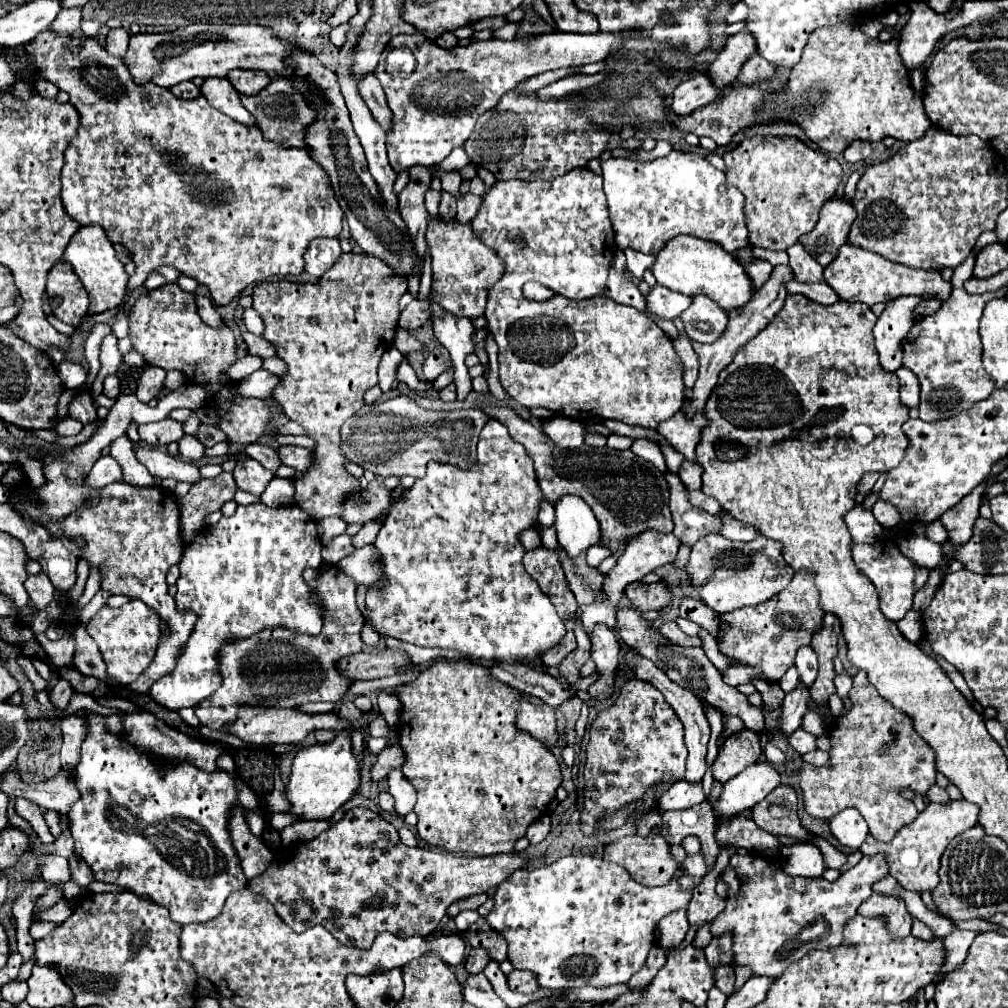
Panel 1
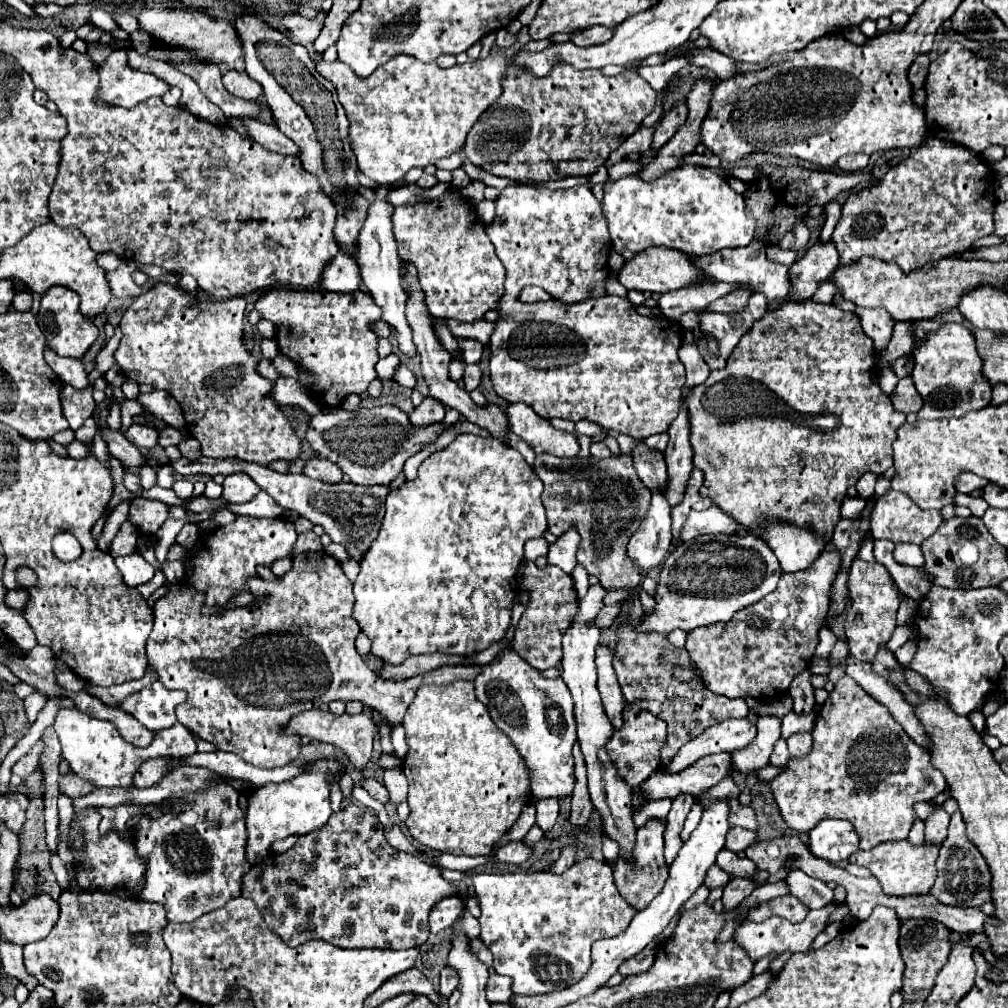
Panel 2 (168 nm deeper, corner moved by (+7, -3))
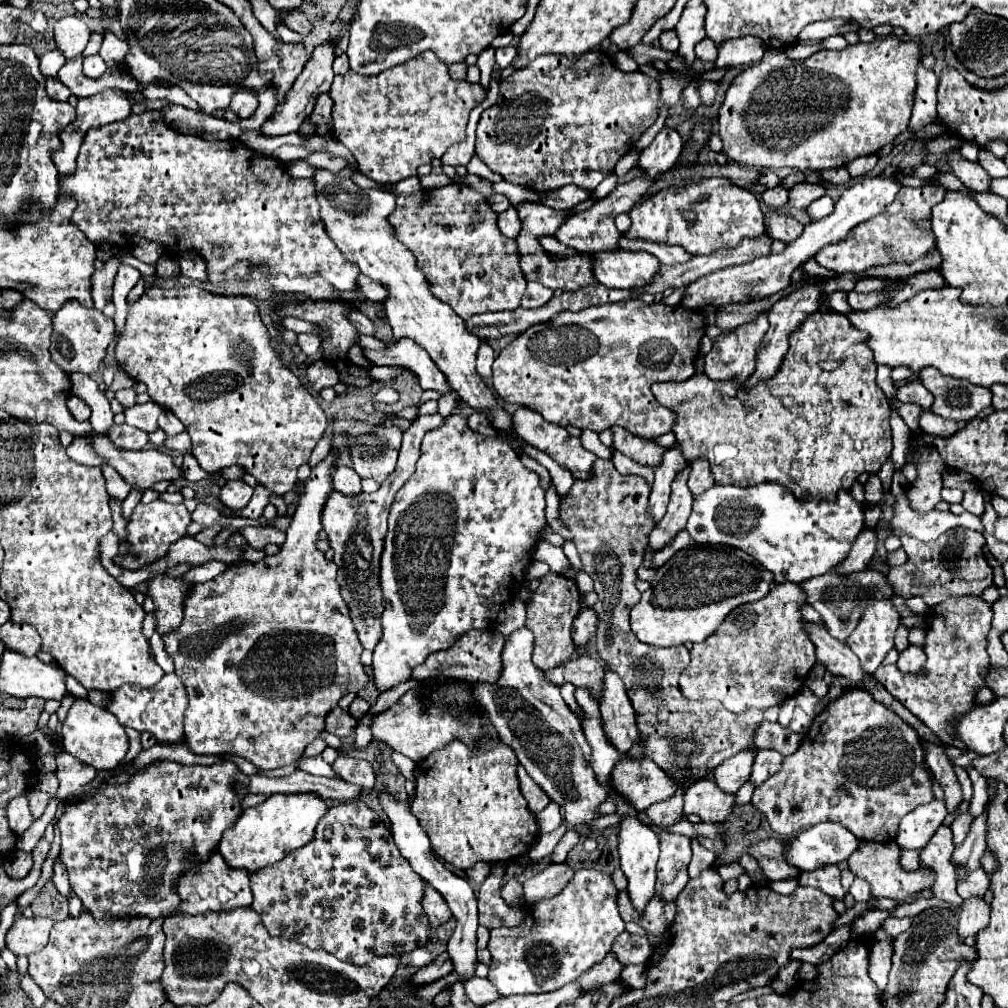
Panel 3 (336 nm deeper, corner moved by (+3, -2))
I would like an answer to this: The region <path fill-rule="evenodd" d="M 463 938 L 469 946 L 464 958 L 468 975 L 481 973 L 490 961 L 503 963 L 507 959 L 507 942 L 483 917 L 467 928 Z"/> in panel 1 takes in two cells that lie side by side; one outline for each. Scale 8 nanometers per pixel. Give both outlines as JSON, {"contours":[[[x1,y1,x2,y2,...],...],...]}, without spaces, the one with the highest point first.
{"contours":[[[480,917,472,923,463,934,469,948,482,948,487,951,490,961,503,963,507,959,508,945,505,939,497,933,489,923]],[[469,948,464,958,465,971,468,975,475,975,485,970,488,963,490,963,487,951,482,948]]]}

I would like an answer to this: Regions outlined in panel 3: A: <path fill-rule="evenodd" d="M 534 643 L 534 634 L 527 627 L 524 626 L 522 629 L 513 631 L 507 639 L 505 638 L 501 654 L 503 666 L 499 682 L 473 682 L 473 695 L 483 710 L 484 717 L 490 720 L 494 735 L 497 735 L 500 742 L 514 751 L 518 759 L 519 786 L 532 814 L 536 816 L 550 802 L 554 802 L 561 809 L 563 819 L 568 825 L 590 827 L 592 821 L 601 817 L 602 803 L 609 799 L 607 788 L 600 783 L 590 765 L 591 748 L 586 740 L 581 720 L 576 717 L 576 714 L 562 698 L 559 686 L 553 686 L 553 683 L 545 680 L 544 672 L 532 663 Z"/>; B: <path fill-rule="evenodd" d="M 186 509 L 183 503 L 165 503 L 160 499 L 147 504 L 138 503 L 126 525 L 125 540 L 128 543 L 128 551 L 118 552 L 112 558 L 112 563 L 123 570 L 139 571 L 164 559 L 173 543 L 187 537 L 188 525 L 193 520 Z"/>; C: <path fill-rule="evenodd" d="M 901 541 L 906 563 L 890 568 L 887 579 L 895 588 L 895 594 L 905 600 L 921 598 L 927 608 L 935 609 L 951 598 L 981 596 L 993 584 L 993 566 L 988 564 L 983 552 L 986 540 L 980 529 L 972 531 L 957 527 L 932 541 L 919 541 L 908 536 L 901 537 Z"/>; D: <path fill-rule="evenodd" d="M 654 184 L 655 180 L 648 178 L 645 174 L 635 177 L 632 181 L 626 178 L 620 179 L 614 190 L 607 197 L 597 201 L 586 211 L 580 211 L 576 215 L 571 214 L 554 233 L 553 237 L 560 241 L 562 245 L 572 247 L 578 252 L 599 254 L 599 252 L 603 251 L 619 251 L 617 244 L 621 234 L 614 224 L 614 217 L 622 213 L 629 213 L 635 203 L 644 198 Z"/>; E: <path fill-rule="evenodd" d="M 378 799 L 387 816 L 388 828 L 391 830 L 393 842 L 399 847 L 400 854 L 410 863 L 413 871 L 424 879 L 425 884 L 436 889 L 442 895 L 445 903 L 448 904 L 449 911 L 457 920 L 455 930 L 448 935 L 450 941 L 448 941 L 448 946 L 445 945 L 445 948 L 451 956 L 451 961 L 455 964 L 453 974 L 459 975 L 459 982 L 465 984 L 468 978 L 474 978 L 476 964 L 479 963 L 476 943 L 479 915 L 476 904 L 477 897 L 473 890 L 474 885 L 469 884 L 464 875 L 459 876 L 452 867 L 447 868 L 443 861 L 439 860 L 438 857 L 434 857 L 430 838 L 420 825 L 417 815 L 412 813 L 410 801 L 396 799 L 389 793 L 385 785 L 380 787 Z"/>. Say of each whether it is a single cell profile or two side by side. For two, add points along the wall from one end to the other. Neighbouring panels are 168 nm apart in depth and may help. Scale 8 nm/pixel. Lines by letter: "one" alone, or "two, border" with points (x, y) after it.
A: two, border (518, 761), (527, 774), (548, 795), (551, 801)
B: one
C: one
D: one
E: one

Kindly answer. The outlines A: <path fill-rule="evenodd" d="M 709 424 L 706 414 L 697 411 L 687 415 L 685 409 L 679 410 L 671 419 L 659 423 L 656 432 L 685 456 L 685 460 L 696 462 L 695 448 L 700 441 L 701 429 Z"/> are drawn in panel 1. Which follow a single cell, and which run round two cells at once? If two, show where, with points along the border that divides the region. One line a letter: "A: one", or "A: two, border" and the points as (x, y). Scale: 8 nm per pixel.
A: one

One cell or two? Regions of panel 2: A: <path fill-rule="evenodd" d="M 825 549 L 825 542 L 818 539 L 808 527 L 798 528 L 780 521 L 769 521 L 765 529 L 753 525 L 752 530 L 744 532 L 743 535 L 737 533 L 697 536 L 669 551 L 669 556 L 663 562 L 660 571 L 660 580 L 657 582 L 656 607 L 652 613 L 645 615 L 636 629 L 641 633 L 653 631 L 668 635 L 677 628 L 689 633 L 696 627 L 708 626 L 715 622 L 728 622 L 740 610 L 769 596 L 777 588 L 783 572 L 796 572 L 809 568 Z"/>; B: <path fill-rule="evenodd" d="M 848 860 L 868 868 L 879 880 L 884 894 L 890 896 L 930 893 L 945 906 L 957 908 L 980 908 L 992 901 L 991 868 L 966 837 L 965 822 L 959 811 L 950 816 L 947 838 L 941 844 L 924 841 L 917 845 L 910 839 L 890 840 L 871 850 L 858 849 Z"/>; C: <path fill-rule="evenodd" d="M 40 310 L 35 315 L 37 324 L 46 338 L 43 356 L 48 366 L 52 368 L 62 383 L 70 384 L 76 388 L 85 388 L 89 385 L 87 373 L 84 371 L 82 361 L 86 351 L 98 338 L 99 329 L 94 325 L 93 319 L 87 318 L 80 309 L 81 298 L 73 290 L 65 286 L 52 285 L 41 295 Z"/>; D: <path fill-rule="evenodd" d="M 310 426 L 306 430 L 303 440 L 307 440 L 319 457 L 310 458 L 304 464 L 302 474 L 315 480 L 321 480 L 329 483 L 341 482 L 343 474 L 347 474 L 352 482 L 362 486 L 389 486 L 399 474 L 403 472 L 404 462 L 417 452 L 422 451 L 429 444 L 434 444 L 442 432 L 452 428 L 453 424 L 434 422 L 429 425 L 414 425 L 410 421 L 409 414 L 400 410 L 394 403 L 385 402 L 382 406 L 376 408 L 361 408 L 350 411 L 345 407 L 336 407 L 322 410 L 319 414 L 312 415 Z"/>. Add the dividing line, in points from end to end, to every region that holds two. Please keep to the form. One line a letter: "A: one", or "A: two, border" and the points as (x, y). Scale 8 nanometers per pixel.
A: two, border (751, 531), (771, 549), (783, 571)
B: two, border (941, 844), (935, 862), (936, 877), (929, 892)
C: two, border (46, 345), (59, 355), (77, 357), (79, 359)
D: two, border (319, 457), (330, 459), (343, 473)

